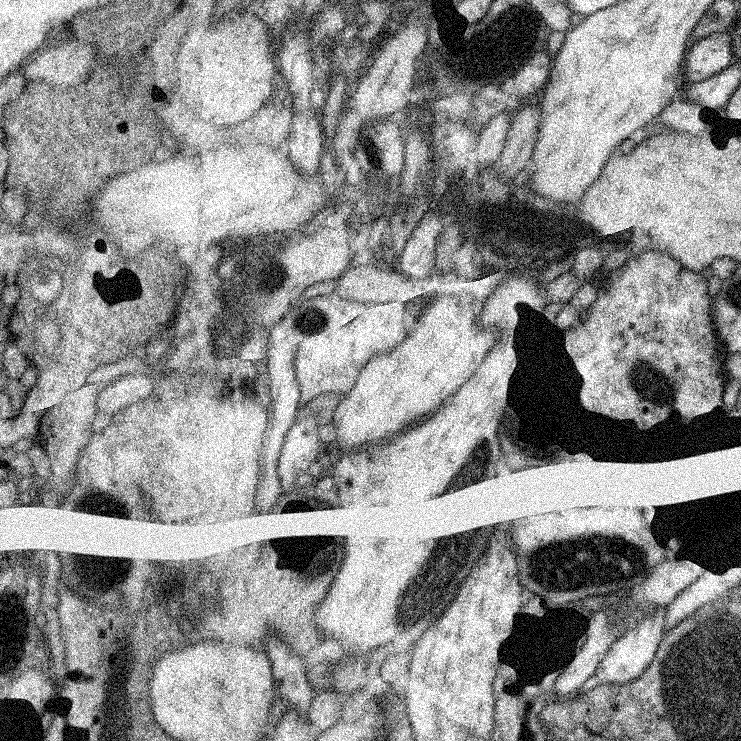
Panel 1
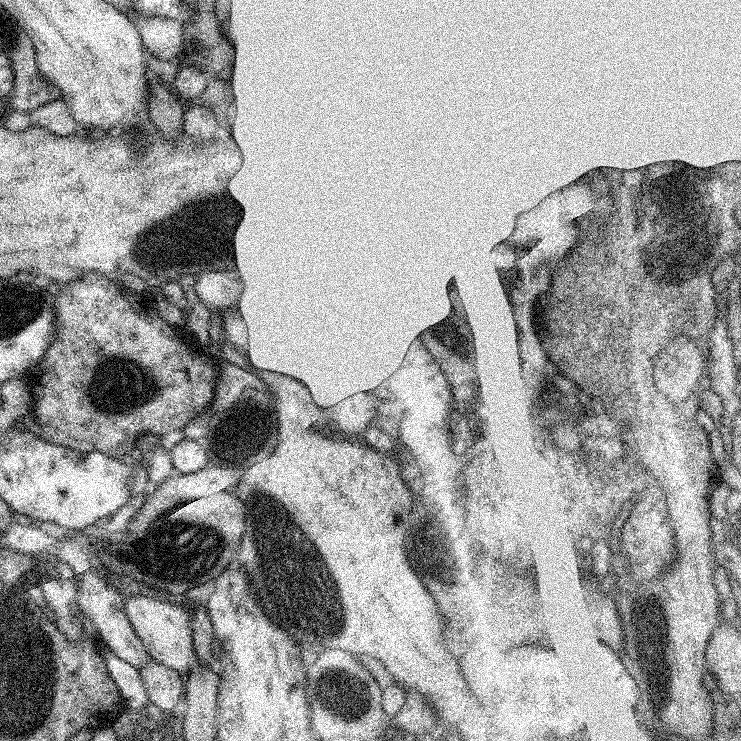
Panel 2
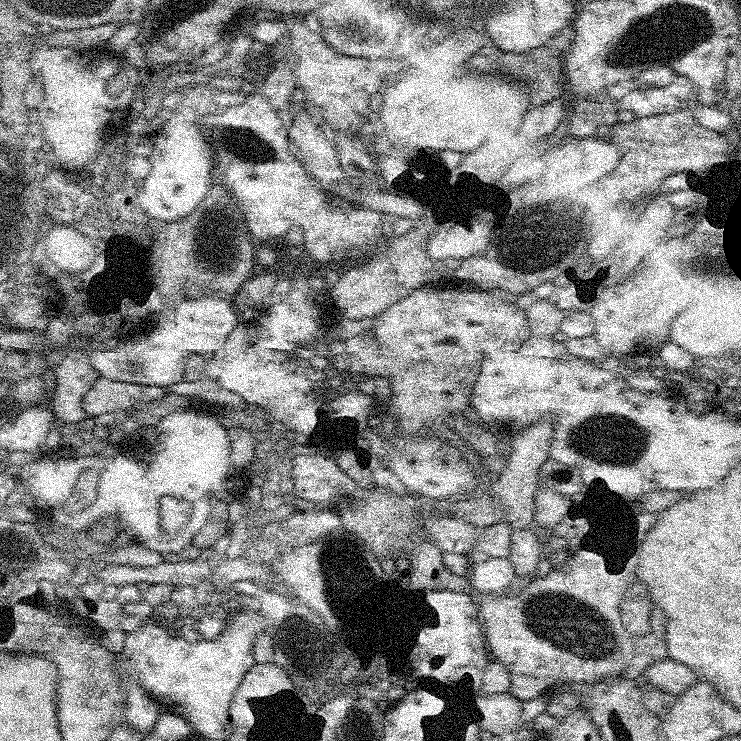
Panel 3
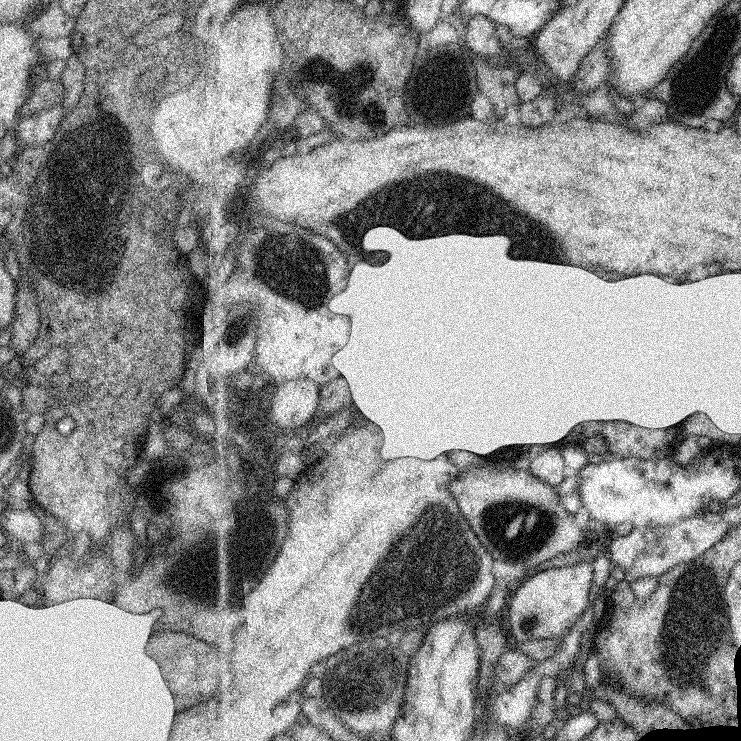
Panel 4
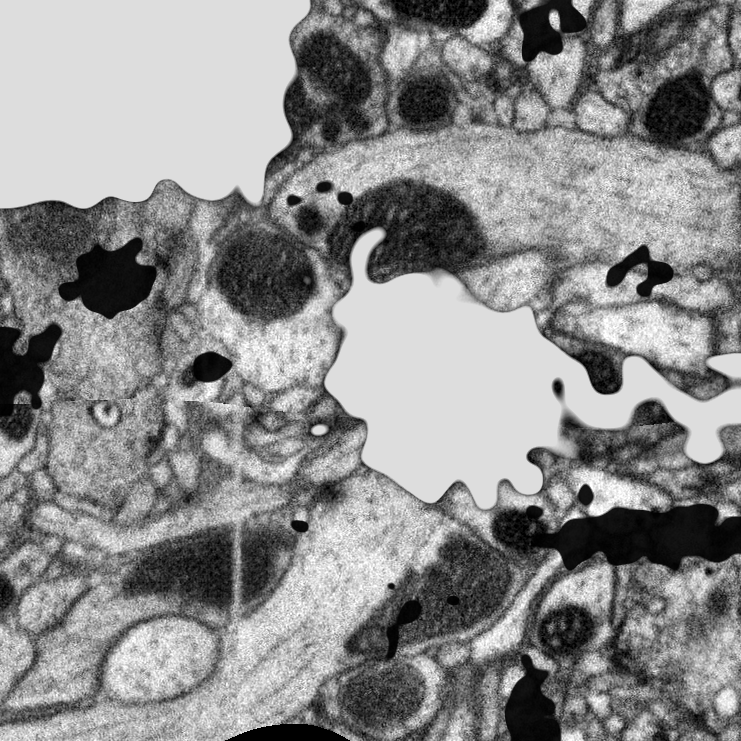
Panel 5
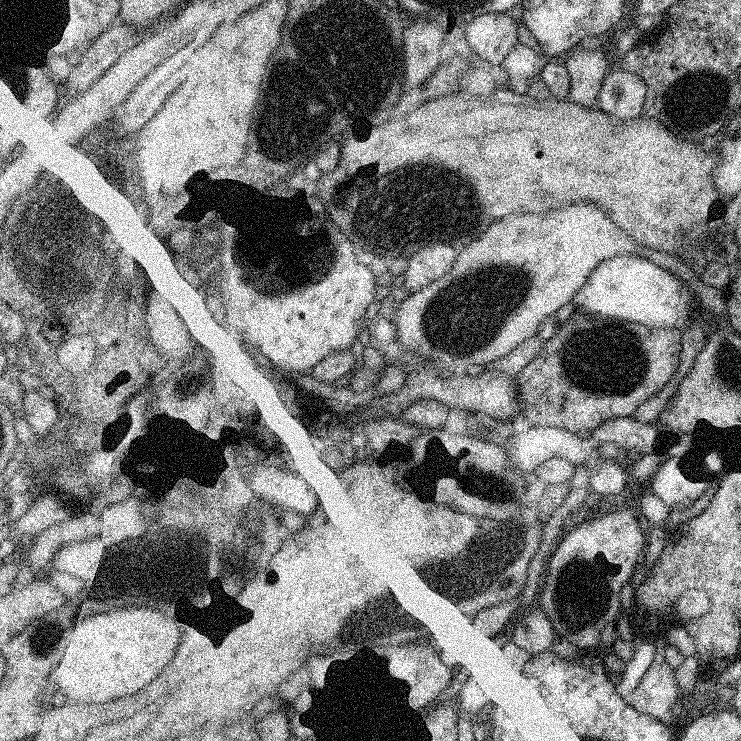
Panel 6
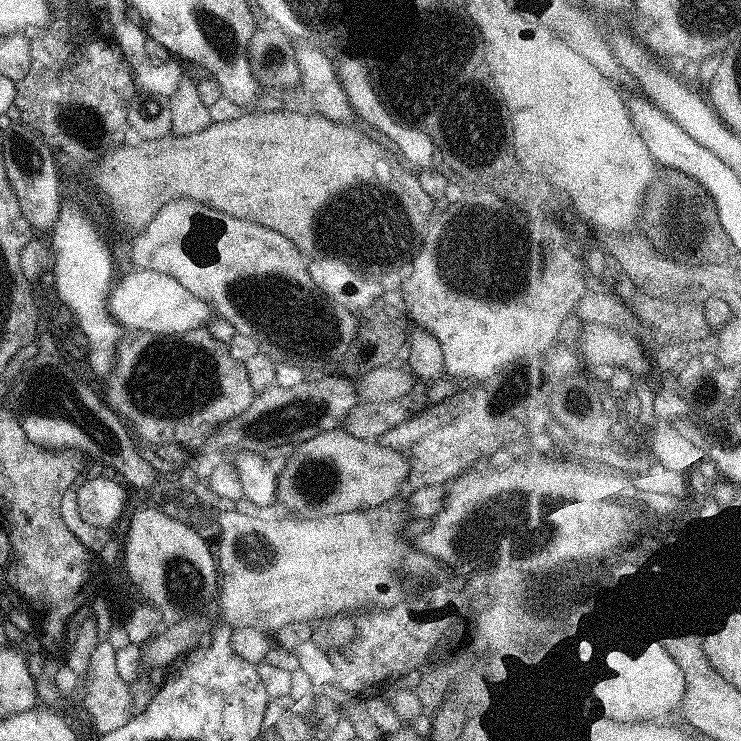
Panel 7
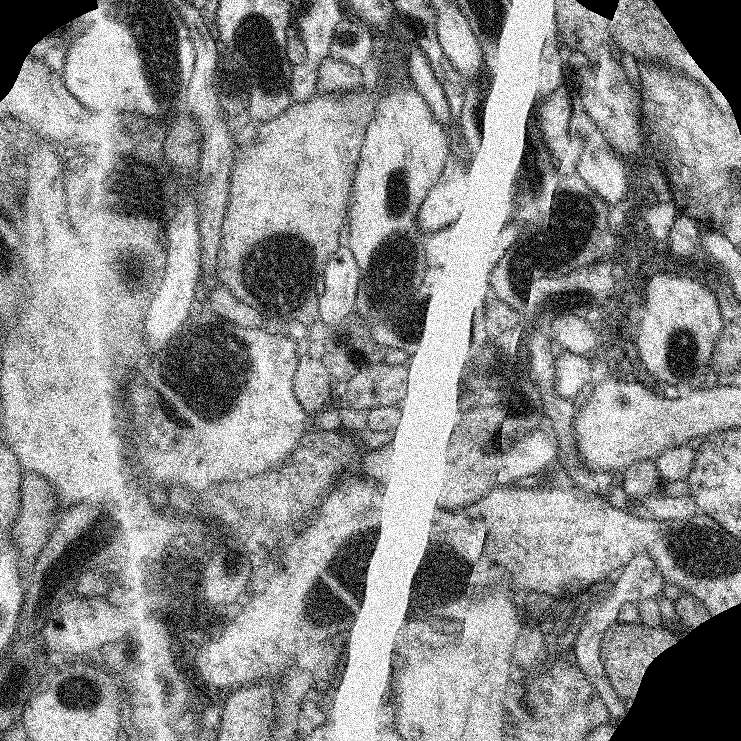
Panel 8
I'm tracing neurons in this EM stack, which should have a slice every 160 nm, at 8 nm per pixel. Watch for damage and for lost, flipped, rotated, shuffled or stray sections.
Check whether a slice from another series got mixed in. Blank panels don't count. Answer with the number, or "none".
3

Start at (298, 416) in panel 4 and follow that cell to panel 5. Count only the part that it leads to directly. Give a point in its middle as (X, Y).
(290, 405)

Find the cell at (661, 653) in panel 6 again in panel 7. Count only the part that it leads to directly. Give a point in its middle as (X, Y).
(107, 695)

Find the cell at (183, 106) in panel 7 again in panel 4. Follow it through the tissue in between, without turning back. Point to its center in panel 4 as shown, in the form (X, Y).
(568, 38)

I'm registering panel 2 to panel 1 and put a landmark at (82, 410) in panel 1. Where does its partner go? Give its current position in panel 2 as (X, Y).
(675, 453)

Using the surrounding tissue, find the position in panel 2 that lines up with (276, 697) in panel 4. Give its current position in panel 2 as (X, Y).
(428, 716)

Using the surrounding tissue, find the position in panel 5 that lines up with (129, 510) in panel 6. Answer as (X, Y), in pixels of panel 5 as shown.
(151, 517)

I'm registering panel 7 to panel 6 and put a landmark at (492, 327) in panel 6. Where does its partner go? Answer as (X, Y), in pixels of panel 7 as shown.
(278, 342)

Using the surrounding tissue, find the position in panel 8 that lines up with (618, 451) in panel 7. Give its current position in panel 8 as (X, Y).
(236, 599)

